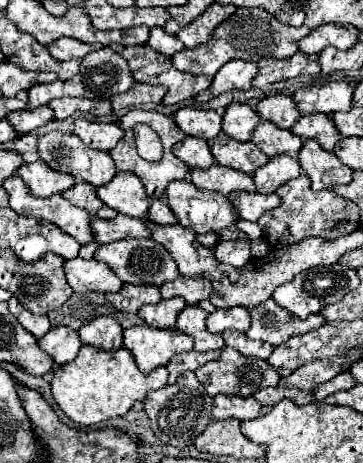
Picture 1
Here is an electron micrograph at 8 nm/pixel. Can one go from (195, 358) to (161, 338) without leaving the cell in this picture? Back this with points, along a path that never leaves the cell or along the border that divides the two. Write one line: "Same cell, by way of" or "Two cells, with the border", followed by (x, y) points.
Two cells, with the border (166, 366), (167, 363), (171, 360), (171, 357), (194, 350)

